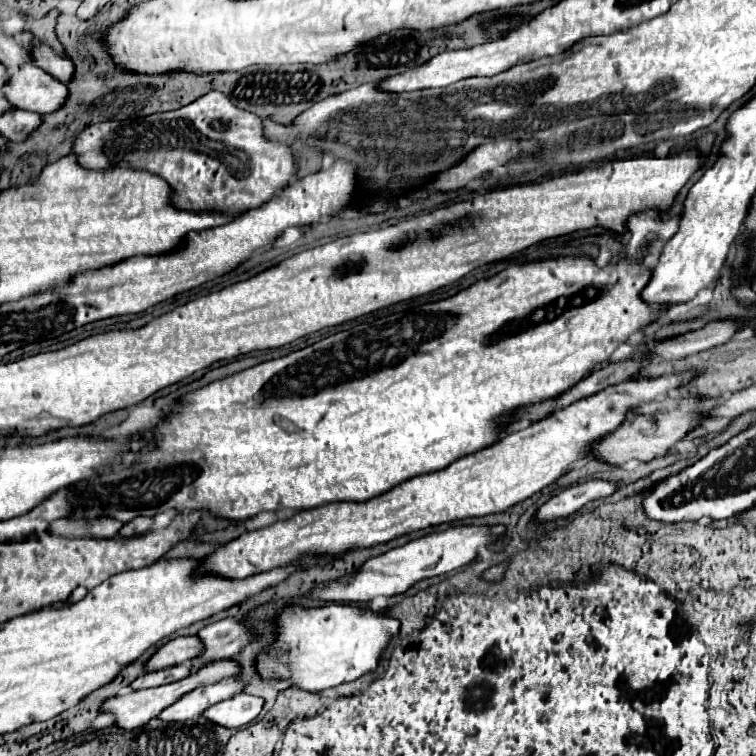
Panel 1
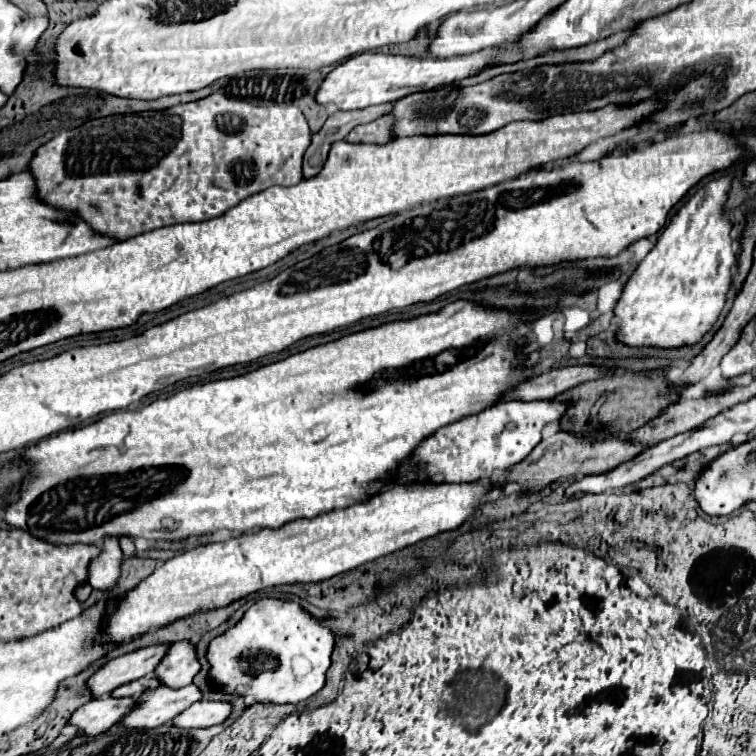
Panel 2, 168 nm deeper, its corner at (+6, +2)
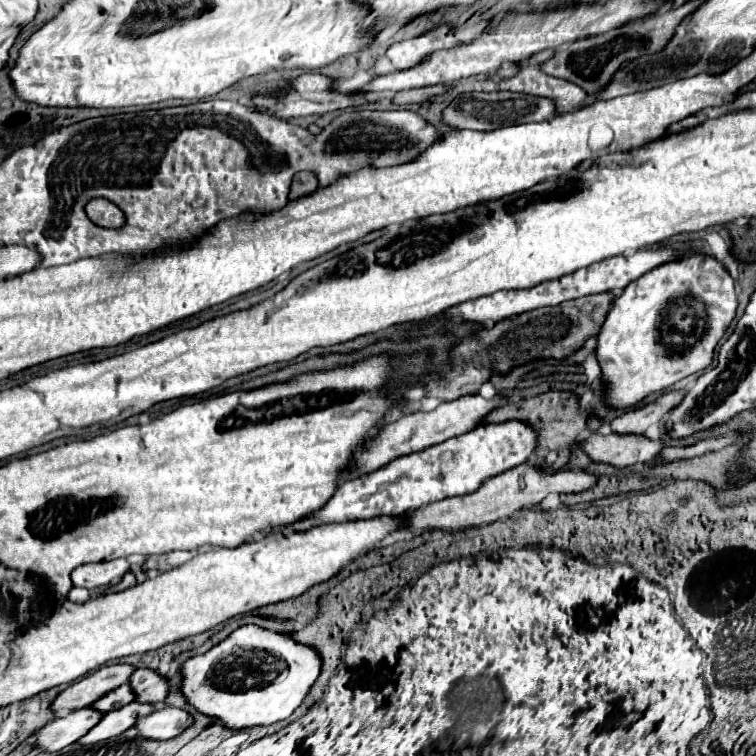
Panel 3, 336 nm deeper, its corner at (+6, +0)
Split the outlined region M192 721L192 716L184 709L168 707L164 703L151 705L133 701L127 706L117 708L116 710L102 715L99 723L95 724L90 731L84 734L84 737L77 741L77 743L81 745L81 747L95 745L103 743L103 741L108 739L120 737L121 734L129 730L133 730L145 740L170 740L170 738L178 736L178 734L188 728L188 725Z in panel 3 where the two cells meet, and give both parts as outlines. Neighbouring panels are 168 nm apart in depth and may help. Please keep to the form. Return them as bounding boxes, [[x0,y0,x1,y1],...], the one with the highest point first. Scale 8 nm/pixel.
[[77,701,164,747],[132,706,192,740]]

